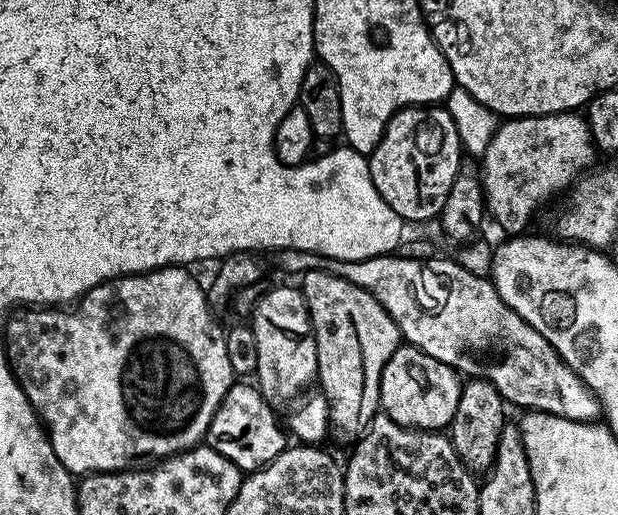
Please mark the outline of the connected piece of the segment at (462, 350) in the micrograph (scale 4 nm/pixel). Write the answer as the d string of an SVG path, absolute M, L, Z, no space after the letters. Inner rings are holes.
M310 251L276 252L277 263L289 275L300 277L307 271L327 270L332 275L367 289L387 309L391 321L401 330L401 338L410 347L417 347L423 354L441 361L465 377L485 379L500 393L506 404L525 407L529 411L542 411L558 415L580 423L594 422L601 415L601 402L593 396L593 391L555 353L555 349L534 327L527 325L519 313L515 313L499 297L492 278L475 276L469 273L452 258L434 257L428 262L409 260L396 253L376 255L370 259L326 259Z

